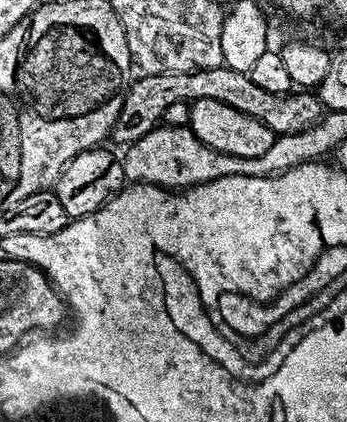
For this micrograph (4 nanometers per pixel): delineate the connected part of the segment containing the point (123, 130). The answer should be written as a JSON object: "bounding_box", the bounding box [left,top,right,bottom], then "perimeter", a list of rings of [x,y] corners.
{"bounding_box":[109,65,325,144],"perimeter":[[[226,65],[194,70],[188,74],[143,74],[128,85],[121,112],[117,112],[117,120],[109,135],[110,141],[130,144],[141,140],[145,132],[154,130],[163,122],[163,114],[171,104],[197,100],[221,100],[221,104],[229,104],[229,108],[237,108],[237,112],[245,112],[245,116],[261,120],[261,124],[265,124],[265,128],[277,136],[301,132],[317,124],[317,120],[321,120],[325,113],[323,101],[319,99],[318,93],[310,89],[299,88],[290,94],[268,92],[258,84],[253,84],[250,73],[234,71]]]}

